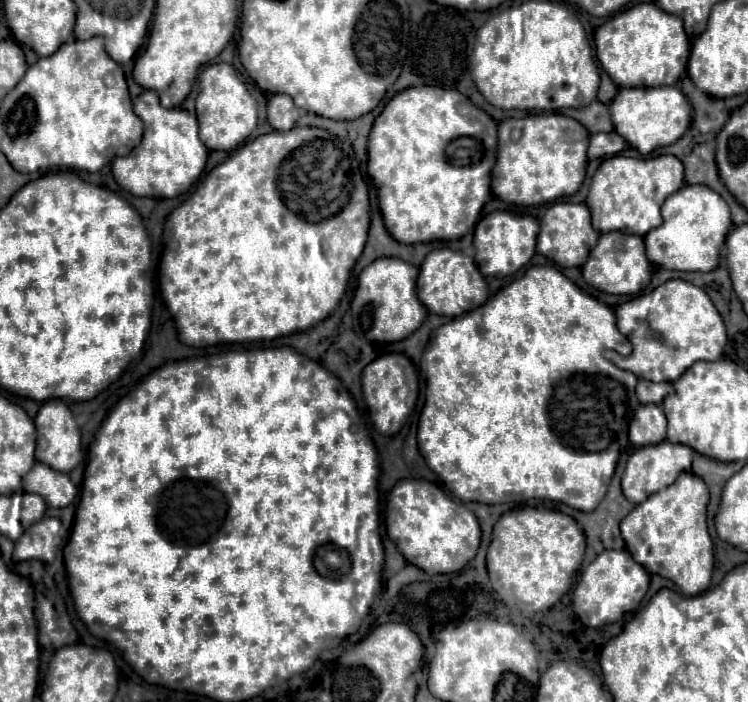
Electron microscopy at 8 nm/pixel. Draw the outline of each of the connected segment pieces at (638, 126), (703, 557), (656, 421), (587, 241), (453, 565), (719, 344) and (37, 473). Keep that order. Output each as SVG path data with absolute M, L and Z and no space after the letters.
M674 85L658 87L622 87L610 103L614 131L622 135L642 155L674 143L684 135L692 119L692 105L686 95Z
M682 473L662 491L636 505L620 523L626 549L648 573L656 573L676 583L684 595L698 595L710 587L714 551L706 523L708 485L694 473Z
M640 405L630 422L630 443L635 447L666 439L666 417L660 405Z
M554 203L554 205L550 205L540 221L536 251L542 253L544 257L552 259L560 267L582 267L600 237L600 233L594 231L590 219L592 219L590 209L584 203Z
M406 479L400 481L388 497L386 505L386 531L388 537L396 543L404 559L428 575L440 575L440 573L454 573L468 565L468 561L474 559L478 545L480 545L480 527L476 517L460 503L456 503L452 497L444 493L443 488L424 479Z
M670 279L650 293L638 295L634 299L622 303L616 309L616 319L618 319L618 329L628 337L634 351L628 357L610 353L608 359L612 363L616 363L616 367L628 369L636 377L656 381L656 383L658 381L676 381L694 361L700 361L700 359L718 361L722 357L722 351L726 345L726 327L724 327L720 313L714 307L714 303L710 301L710 297L706 295L704 289L700 289L688 281L682 281L682 279Z
M36 463L22 481L24 491L40 495L48 507L68 507L76 497L76 487L66 473Z

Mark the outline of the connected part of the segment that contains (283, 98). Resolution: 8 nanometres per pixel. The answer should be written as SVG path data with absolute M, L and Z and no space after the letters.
M272 95L268 101L268 123L276 131L290 131L298 121L298 109L288 95Z

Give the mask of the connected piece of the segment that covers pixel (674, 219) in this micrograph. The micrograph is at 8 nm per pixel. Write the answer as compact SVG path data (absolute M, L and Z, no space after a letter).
M684 185L662 205L664 223L652 229L646 241L646 257L650 263L672 271L714 271L720 263L720 249L732 227L728 203L706 185Z

